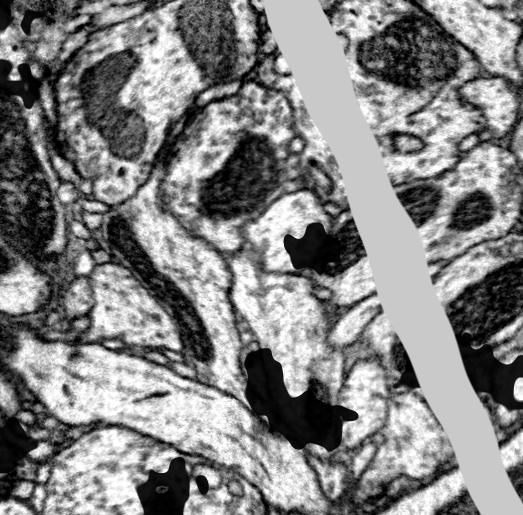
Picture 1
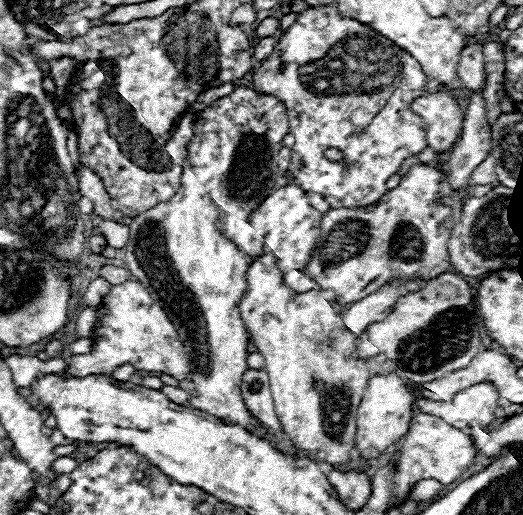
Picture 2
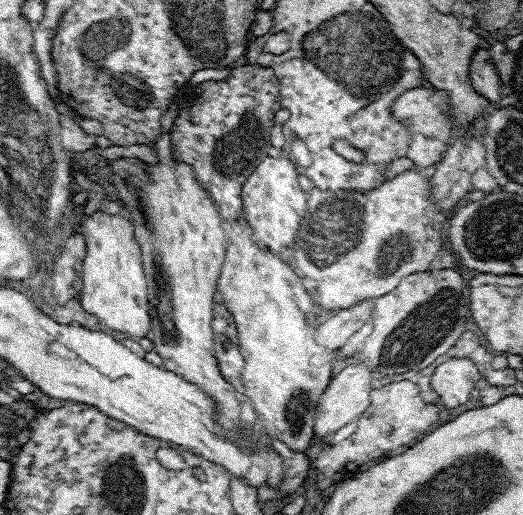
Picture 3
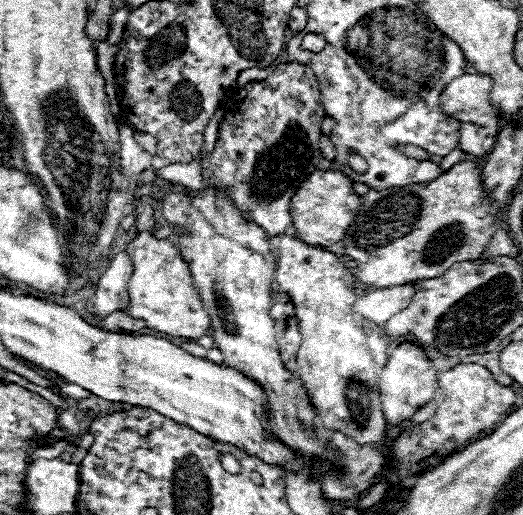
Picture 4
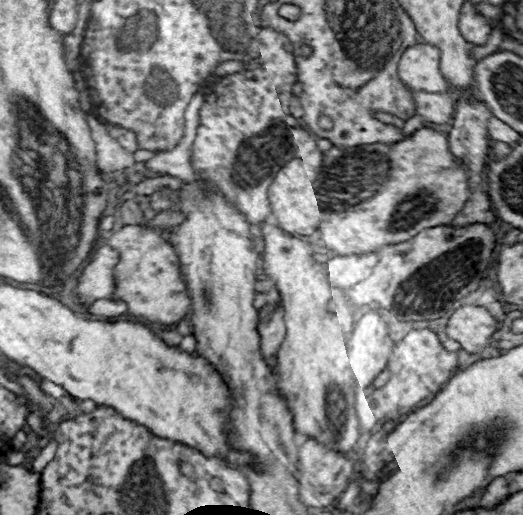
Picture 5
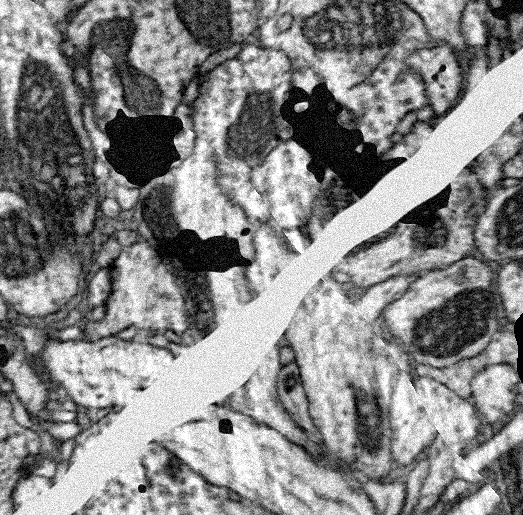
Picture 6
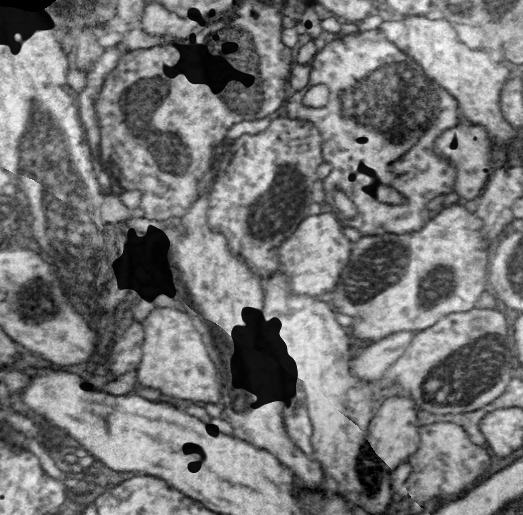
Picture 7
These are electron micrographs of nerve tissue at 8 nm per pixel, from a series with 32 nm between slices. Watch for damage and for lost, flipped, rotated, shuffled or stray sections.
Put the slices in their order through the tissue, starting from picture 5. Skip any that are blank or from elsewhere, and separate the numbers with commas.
5, 4, 3, 7, 1, 6, 2

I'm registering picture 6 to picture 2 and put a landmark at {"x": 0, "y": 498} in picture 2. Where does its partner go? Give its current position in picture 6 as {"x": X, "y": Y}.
{"x": 7, "y": 461}

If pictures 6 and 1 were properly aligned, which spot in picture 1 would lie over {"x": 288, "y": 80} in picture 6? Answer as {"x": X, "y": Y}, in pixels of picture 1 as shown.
{"x": 292, "y": 127}

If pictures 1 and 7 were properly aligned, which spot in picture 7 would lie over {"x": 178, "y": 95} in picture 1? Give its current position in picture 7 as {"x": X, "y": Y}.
{"x": 209, "y": 126}

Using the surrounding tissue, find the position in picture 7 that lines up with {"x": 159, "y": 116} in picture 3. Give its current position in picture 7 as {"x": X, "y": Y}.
{"x": 195, "y": 181}

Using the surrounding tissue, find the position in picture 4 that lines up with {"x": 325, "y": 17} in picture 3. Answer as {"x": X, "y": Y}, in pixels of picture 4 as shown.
{"x": 361, "y": 14}

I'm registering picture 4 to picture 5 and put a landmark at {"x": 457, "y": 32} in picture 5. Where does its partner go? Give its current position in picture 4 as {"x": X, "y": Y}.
{"x": 513, "y": 61}

